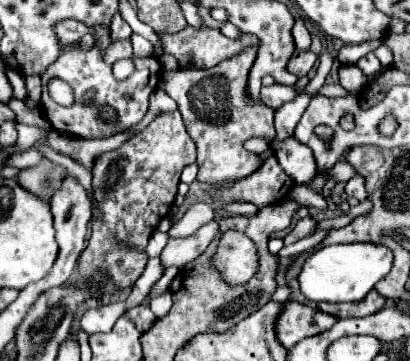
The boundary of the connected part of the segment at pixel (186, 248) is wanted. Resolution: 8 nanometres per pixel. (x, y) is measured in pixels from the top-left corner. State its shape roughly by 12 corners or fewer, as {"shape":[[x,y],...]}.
{"shape":[[218,223],[202,225],[186,239],[170,239],[164,267],[184,267],[216,237]]}

